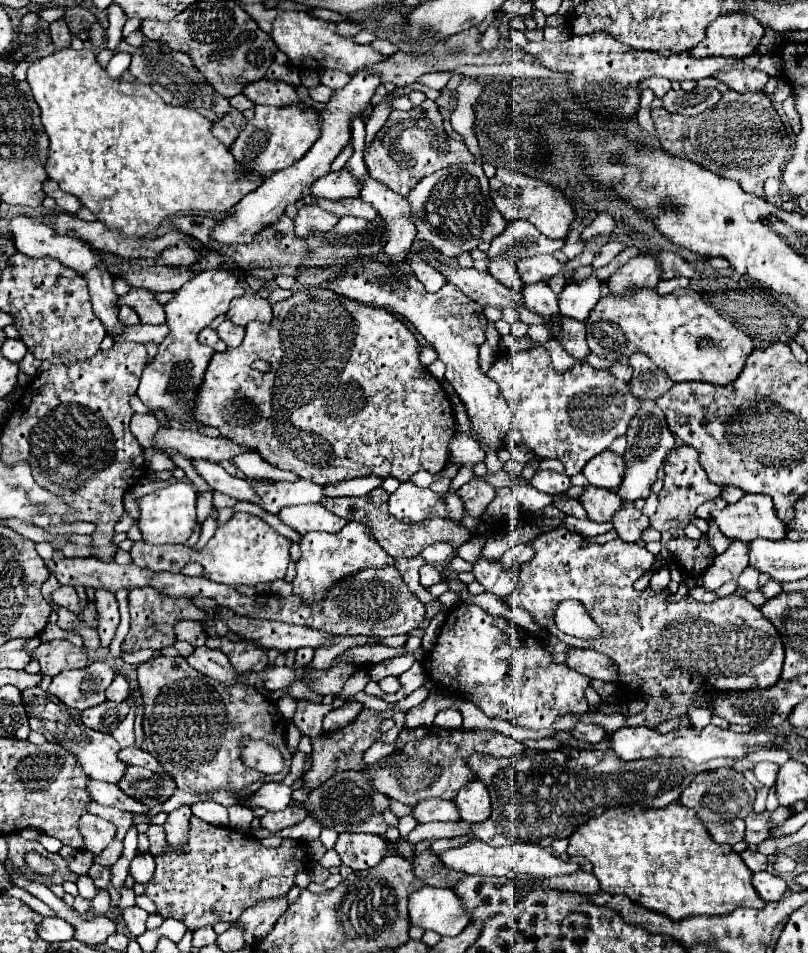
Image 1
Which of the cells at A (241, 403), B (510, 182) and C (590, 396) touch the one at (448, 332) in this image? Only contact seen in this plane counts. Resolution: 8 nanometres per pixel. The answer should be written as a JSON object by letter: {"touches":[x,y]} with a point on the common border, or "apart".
{"A":{"touches":[358,301]},"B":"apart","C":{"touches":[505,401]}}

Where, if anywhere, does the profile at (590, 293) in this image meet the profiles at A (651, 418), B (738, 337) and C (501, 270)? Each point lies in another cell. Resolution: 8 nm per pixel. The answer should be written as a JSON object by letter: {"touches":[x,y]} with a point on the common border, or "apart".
{"A":"apart","B":{"touches":[592,309]},"C":"apart"}

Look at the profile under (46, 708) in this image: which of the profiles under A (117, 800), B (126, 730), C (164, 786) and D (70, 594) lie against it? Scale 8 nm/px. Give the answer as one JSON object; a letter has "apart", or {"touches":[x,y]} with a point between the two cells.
{"A":{"touches":[103,780]},"B":{"touches":[116,740]},"C":{"touches":[123,774]},"D":"apart"}

